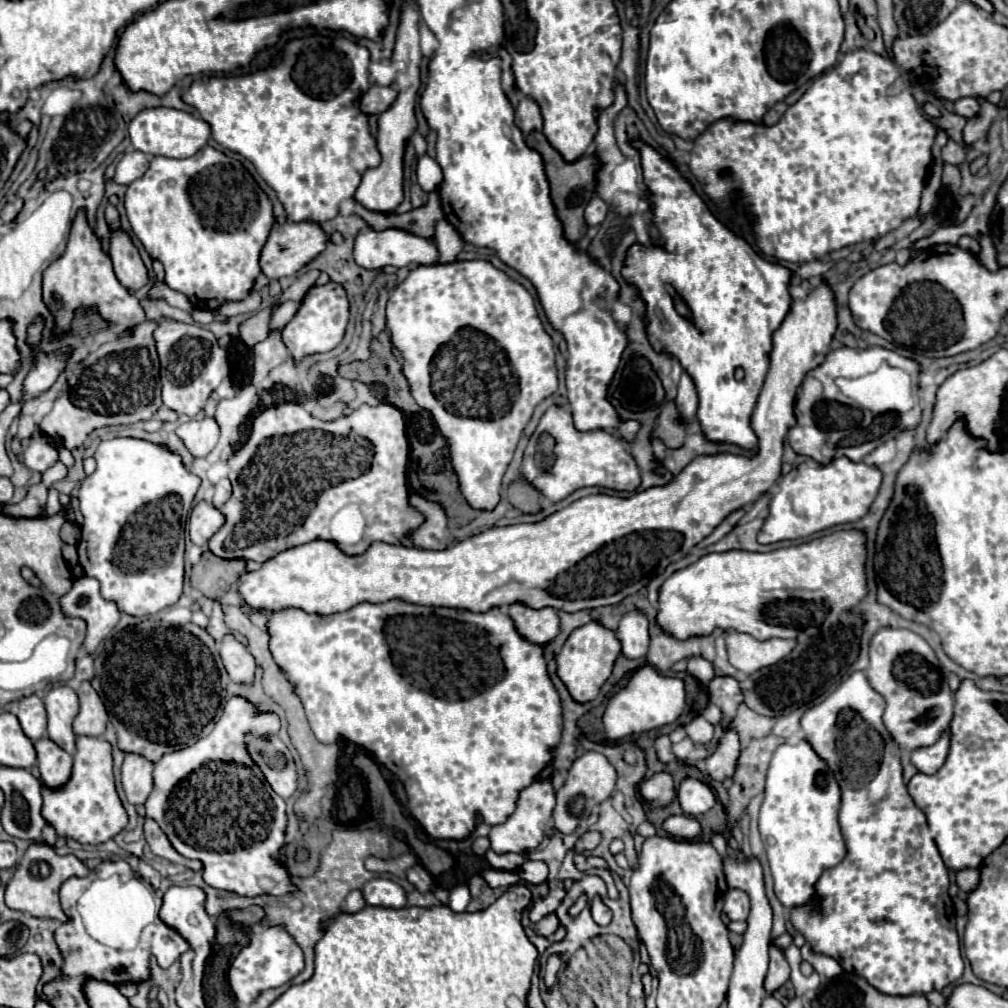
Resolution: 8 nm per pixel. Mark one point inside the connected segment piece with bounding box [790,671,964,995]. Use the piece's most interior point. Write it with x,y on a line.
884,914

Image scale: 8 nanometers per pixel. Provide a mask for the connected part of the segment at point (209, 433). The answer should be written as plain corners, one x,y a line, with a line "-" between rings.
204,417
200,421
192,419
194,423
182,423
176,429
176,435
184,441
186,449
194,455
194,457
206,457
216,441
218,441
218,425
212,417

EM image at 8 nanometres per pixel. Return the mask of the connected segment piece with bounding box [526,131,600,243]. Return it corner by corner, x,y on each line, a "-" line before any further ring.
534,131
534,133
528,133
526,135
526,143
528,147
536,149
542,159
544,159
544,167
546,167
546,177
550,181
550,193
552,193
552,201
556,205
556,213
564,225
564,235
570,243
576,243
580,241
584,235
586,235
586,221
584,221
584,209
586,205
590,203
590,199
594,197
596,193
596,187
598,187
598,169
600,169
600,159
598,159
598,153
592,151
592,153
584,153
580,159
572,161
572,163
566,163
562,159
562,155
548,143
546,135
542,131

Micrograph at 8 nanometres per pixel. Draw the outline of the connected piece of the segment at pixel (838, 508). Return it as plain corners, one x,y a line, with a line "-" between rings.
838,457
828,465
820,465
812,459
794,463
794,469
778,479
780,491
770,499
770,515
766,517
758,543
776,543
784,539
798,539
818,533
830,525
852,523
864,517
878,495
882,473
866,463
852,463
846,457

